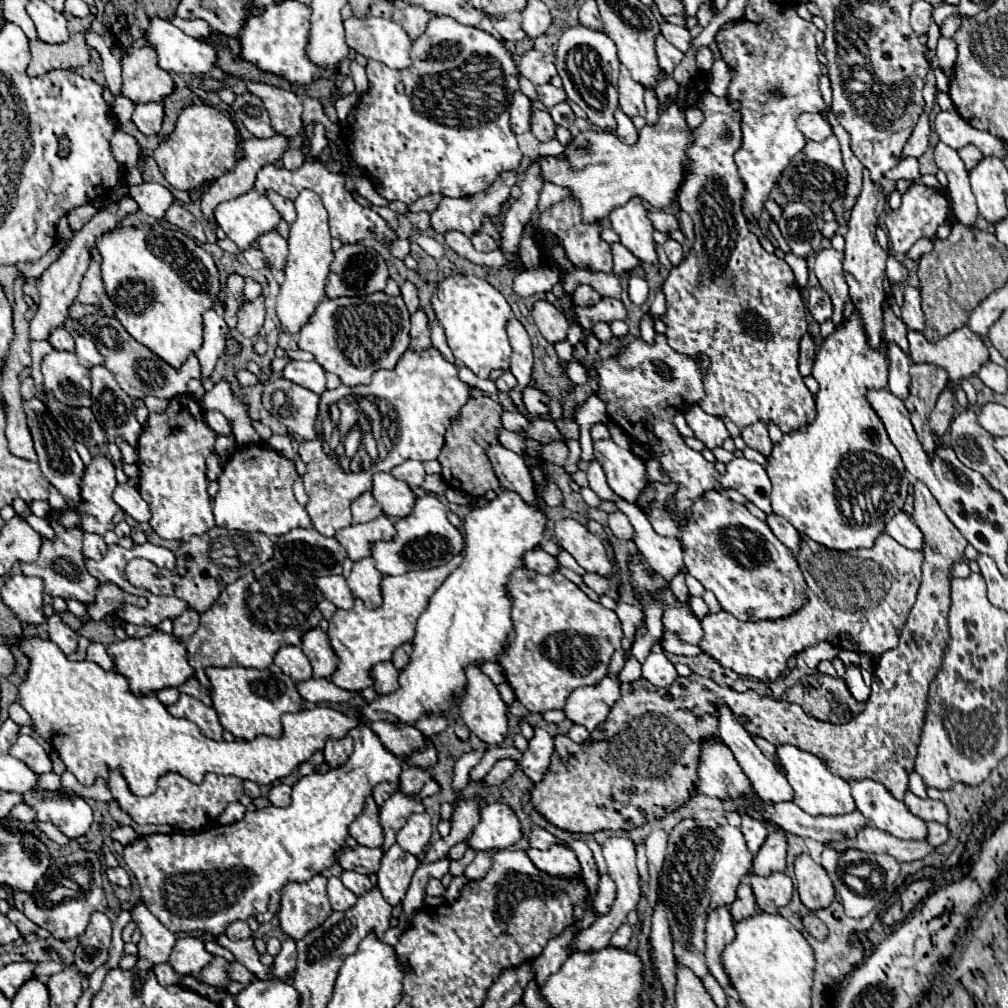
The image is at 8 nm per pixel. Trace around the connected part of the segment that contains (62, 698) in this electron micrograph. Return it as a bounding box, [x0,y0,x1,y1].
[19,637,357,797]

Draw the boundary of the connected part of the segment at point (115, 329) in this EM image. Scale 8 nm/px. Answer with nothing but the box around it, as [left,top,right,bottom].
[89,317,201,399]

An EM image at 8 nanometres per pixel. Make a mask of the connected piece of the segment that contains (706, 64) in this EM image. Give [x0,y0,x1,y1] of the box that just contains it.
[697,47,713,71]

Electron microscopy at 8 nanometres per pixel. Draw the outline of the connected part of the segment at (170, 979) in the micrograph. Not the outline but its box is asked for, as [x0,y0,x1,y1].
[155,965,183,985]

